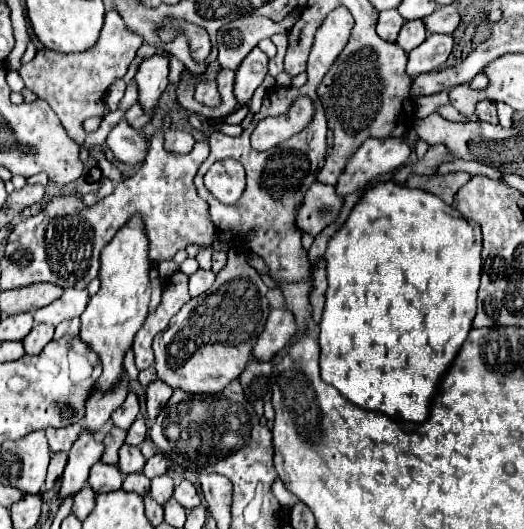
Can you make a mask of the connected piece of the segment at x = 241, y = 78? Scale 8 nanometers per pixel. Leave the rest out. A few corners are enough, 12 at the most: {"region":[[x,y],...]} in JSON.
{"region":[[254,47],[236,71],[234,95],[248,103],[268,73],[268,55]]}

